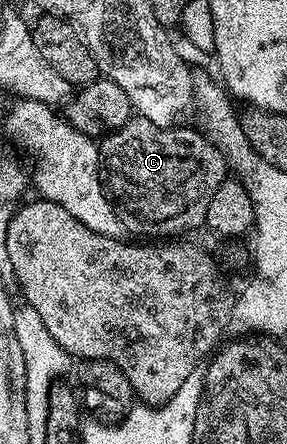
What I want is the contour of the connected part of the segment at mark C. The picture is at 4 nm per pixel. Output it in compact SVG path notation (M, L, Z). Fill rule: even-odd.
M133 115L118 129L106 132L100 138L103 184L126 230L146 233L149 239L169 239L172 233L200 230L204 226L207 203L211 203L215 187L227 179L225 159L204 132L181 128L164 129L146 117Z

